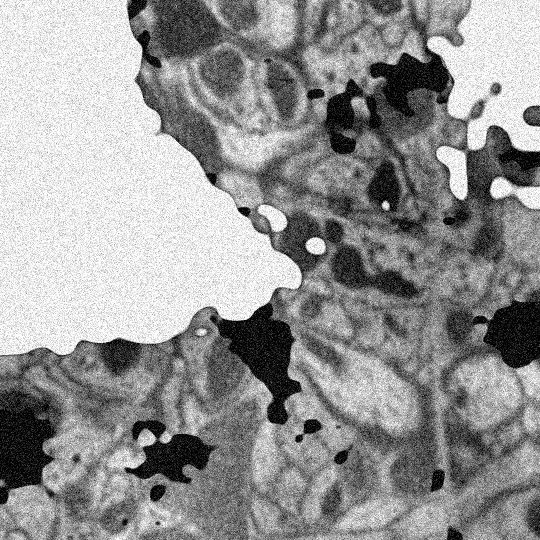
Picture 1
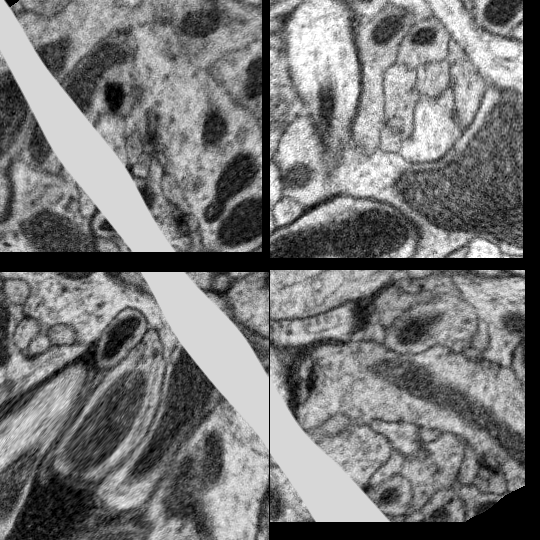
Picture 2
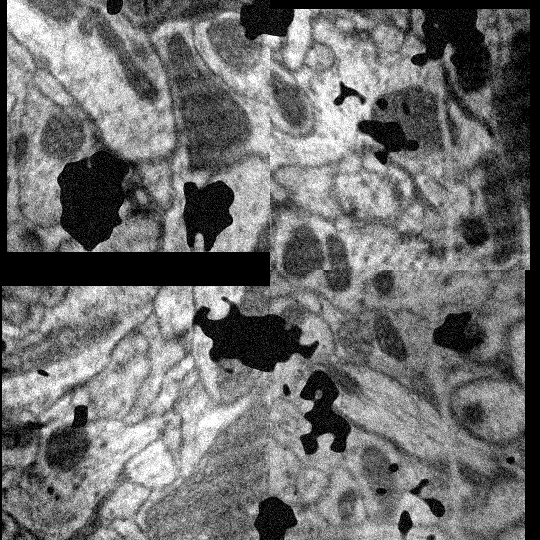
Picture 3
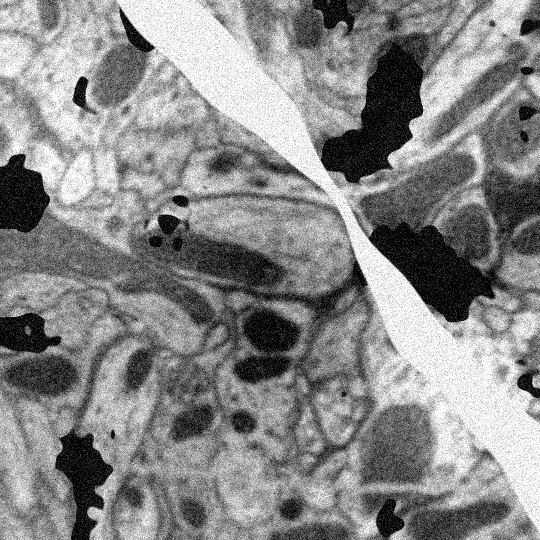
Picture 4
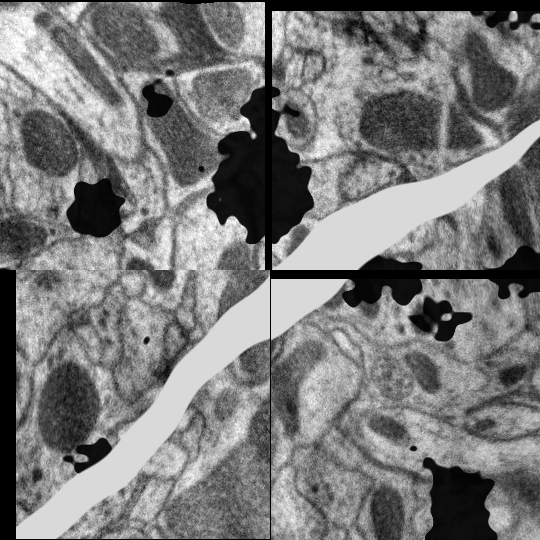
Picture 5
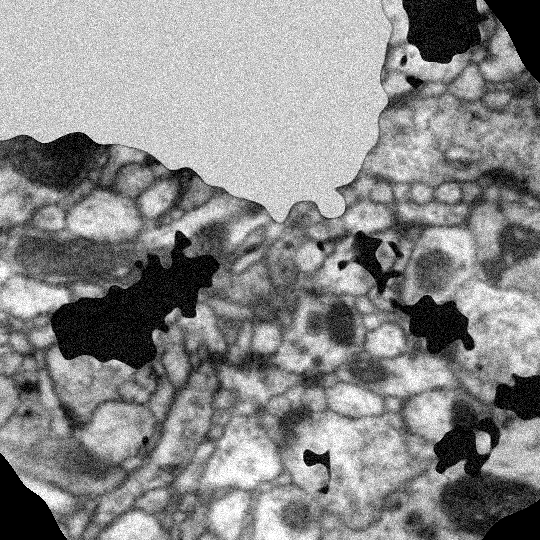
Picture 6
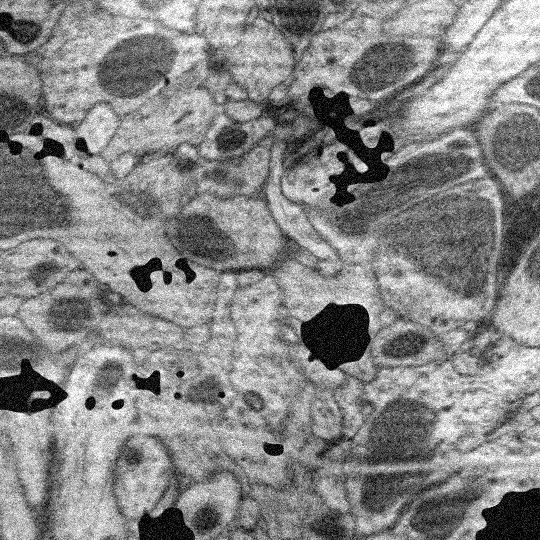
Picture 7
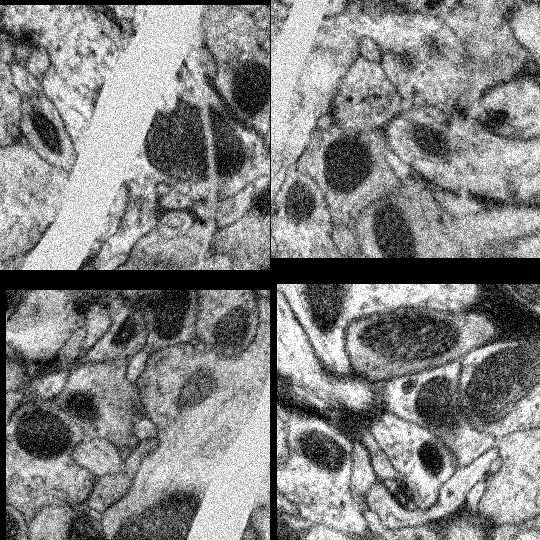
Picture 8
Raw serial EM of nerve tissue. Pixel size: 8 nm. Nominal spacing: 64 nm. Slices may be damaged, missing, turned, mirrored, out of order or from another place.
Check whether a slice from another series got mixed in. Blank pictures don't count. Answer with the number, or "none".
6

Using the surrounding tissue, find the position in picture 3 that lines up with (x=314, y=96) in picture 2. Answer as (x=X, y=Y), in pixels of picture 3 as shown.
(x=343, y=369)

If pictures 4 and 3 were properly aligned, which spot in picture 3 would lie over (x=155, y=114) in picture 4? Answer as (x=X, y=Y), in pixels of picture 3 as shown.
(x=118, y=394)

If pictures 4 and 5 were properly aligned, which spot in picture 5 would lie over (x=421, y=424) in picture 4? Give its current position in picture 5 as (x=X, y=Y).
(x=380, y=101)

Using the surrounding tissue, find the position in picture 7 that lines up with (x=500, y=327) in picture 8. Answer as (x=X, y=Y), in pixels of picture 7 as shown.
(x=517, y=208)

